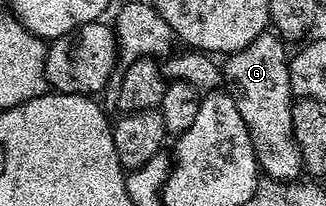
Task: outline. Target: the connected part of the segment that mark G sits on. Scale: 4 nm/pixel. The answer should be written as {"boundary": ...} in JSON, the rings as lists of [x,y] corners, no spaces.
{"boundary":[[[266,30],[261,36],[255,38],[249,46],[244,46],[238,52],[226,55],[223,60],[223,84],[235,106],[239,106],[239,114],[247,126],[247,134],[251,134],[251,146],[255,150],[257,167],[268,179],[293,182],[302,175],[301,155],[299,146],[293,137],[293,105],[295,97],[291,90],[289,77],[290,53],[287,51],[286,41],[272,31]]]}

